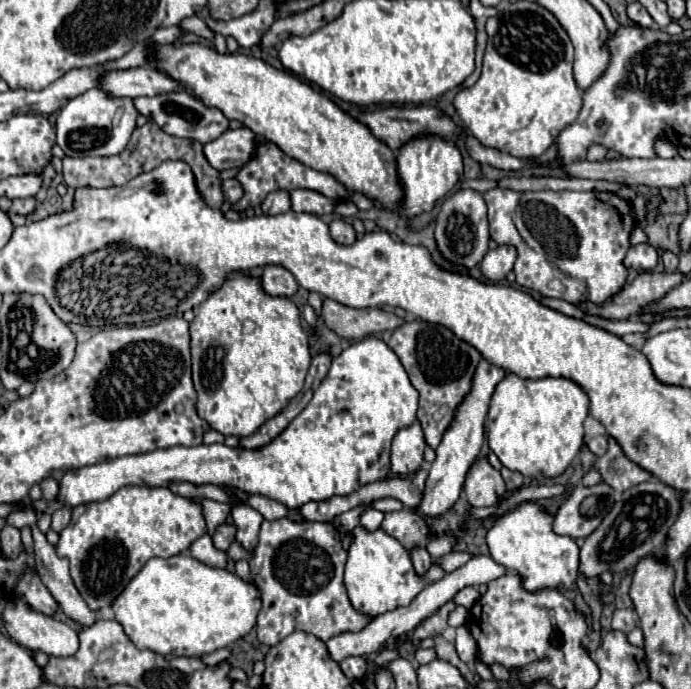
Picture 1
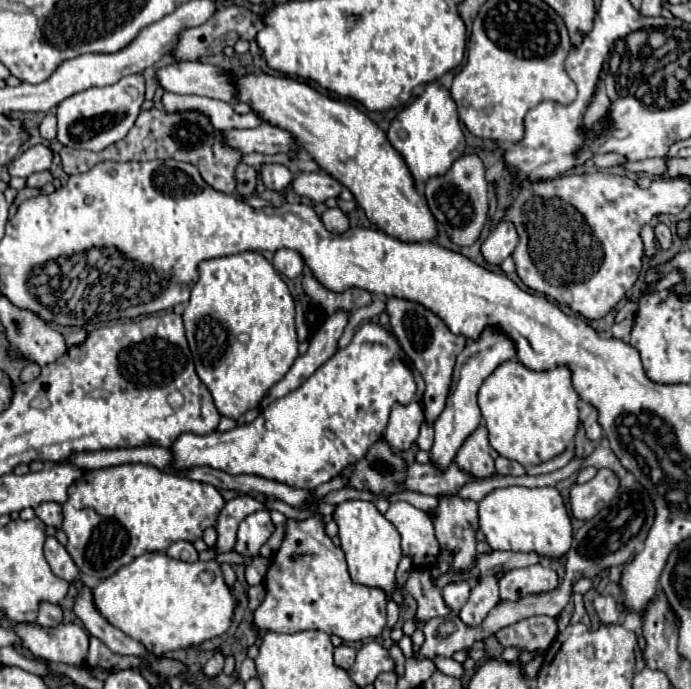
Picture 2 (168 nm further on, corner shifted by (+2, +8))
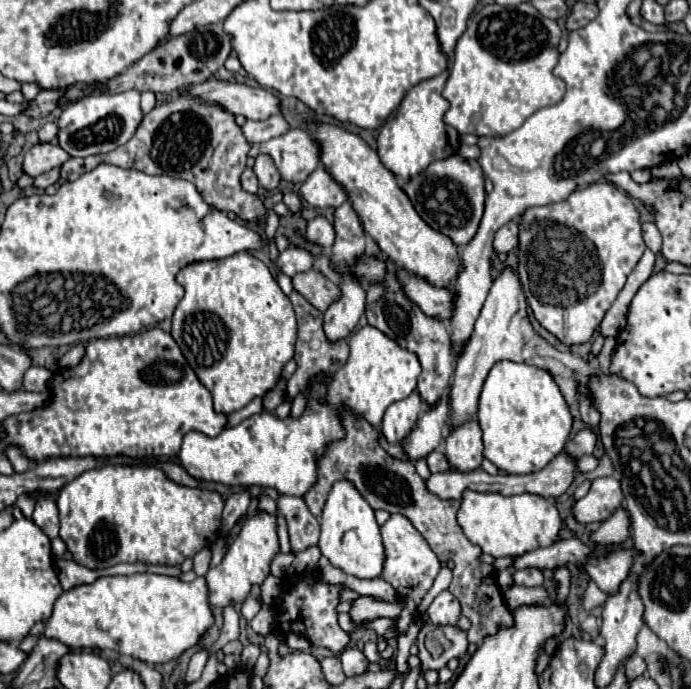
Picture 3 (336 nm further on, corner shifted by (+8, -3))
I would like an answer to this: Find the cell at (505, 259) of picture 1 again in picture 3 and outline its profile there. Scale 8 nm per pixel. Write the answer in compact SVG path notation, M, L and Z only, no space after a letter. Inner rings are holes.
M517 222L505 224L505 228L499 228L493 240L493 250L495 254L509 254L511 250L517 248Z

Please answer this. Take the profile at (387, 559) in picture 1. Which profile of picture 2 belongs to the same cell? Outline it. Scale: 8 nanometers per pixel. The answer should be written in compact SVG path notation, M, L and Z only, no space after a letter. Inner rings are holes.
M351 499L343 501L335 507L333 519L339 527L339 541L341 549L345 553L351 579L355 583L377 587L383 591L389 591L393 599L399 603L403 599L403 593L393 593L395 589L395 571L401 561L401 547L399 547L399 533L391 521L387 521L371 501Z

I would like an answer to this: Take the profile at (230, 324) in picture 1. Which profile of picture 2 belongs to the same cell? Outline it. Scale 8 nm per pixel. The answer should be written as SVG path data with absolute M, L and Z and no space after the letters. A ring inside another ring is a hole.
M259 251L207 259L199 263L197 271L199 279L191 289L191 299L183 311L189 349L193 353L197 375L209 387L217 411L225 417L239 419L245 411L259 405L271 385L283 379L283 373L291 369L297 357L295 301L287 283Z

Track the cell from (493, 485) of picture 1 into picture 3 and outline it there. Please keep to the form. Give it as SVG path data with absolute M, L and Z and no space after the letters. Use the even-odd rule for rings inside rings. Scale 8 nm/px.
M471 420L449 432L445 438L445 456L453 470L471 472L481 468L483 440L477 420Z

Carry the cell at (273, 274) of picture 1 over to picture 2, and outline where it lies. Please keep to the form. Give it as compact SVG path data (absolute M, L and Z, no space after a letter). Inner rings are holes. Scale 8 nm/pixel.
M279 249L273 257L273 265L281 275L287 275L289 279L295 279L305 267L303 257L293 249Z

